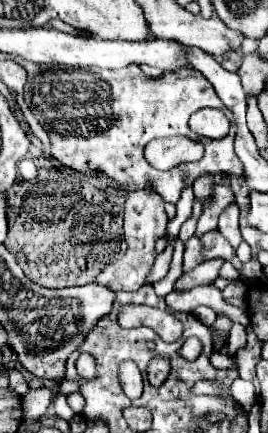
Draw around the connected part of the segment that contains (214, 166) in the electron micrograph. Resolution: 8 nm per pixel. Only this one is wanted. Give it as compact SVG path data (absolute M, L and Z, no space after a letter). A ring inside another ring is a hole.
M76 67L76 69L56 69L48 77L38 73L36 81L32 75L28 77L30 99L26 103L48 131L54 141L54 159L60 163L70 163L70 169L86 175L86 177L108 177L118 183L124 191L142 189L148 181L156 185L156 191L170 203L178 203L180 193L184 189L184 171L190 175L190 183L204 173L220 173L228 177L242 177L244 167L236 159L232 143L236 137L236 121L232 111L218 99L212 83L200 71L178 71L178 75L146 77L142 71L128 71L128 81L110 81L110 69L96 67ZM34 79L34 87L30 85ZM44 83L44 87L38 87ZM66 87L74 87L74 93L66 93ZM202 107L216 107L226 113L232 127L224 139L204 139L194 135L188 129L188 119L194 111ZM184 135L192 141L204 145L204 157L198 163L186 163L184 171L158 171L150 167L144 159L144 147L148 141L158 137L174 137Z

